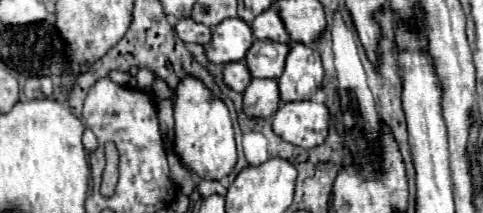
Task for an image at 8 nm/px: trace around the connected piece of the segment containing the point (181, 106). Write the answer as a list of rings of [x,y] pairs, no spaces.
[[[186,77],[178,85],[174,99],[174,119],[176,119],[174,151],[192,173],[196,173],[200,179],[212,179],[212,181],[220,181],[222,177],[232,173],[236,165],[232,119],[228,107],[218,97],[214,97],[202,81]]]

